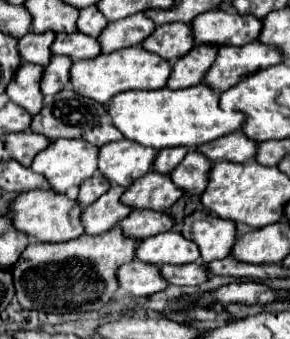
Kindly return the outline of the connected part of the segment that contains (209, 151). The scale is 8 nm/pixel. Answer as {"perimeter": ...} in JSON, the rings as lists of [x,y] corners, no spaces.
{"perimeter":[[[231,132],[211,144],[203,144],[203,148],[195,148],[199,154],[209,158],[211,162],[227,160],[227,162],[247,162],[255,156],[255,142],[243,136],[243,132]]]}

